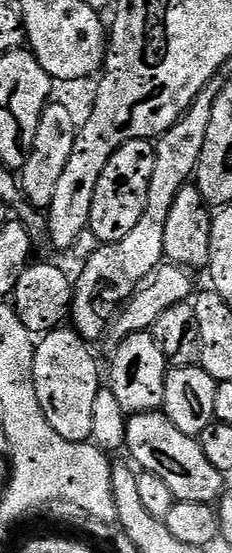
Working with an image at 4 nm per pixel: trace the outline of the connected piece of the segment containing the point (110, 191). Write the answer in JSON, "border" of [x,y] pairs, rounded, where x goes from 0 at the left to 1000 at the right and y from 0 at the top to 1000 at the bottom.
{"border":[[[586,251],[547,255],[461,291],[444,313],[427,320],[427,335],[409,335],[409,363],[392,363],[392,392],[384,416],[401,420],[422,441],[530,436],[565,414],[616,392],[616,378],[634,371],[634,342],[651,335],[651,306],[668,306],[672,264],[647,253]]]}

